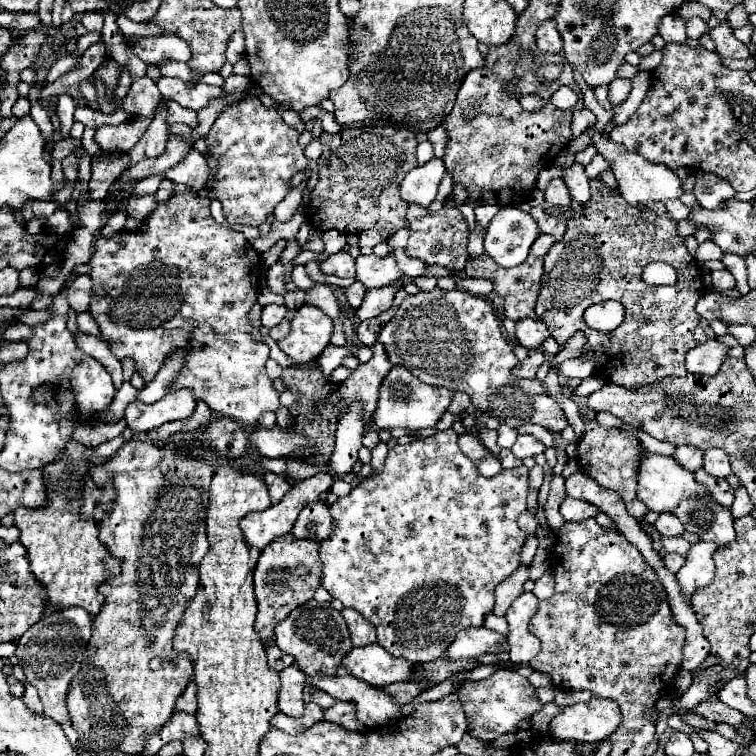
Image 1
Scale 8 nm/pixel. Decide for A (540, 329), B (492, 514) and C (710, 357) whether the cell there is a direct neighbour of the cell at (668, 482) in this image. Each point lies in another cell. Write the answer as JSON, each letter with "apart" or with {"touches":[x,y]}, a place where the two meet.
{"A":"apart","B":"apart","C":"apart"}

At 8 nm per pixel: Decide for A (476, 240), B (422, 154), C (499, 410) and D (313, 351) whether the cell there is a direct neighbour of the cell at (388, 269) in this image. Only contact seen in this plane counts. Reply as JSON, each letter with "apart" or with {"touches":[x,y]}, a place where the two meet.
{"A":"apart","B":"apart","C":"apart","D":"apart"}

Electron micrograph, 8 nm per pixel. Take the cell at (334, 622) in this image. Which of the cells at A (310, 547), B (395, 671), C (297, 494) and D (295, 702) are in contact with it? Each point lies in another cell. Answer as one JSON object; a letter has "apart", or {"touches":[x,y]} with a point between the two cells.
{"A":{"touches":[287,615]},"B":{"touches":[343,657]},"C":"apart","D":{"touches":[300,668]}}

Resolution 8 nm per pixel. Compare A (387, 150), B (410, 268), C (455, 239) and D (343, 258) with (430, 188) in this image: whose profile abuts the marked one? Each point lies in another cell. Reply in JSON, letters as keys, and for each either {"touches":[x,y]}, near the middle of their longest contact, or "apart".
{"A":{"touches":[400,184]},"B":"apart","C":{"touches":[419,204]},"D":"apart"}

